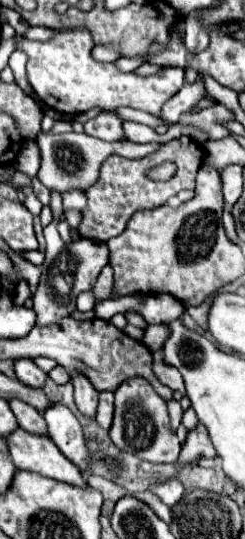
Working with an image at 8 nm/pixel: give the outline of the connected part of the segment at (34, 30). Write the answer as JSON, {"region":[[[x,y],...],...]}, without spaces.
{"region":[[[29,27],[27,33],[23,33],[23,35],[29,37],[29,39],[43,39],[43,41],[47,41],[49,37],[55,35],[55,31],[53,29],[45,29],[45,27]]]}

